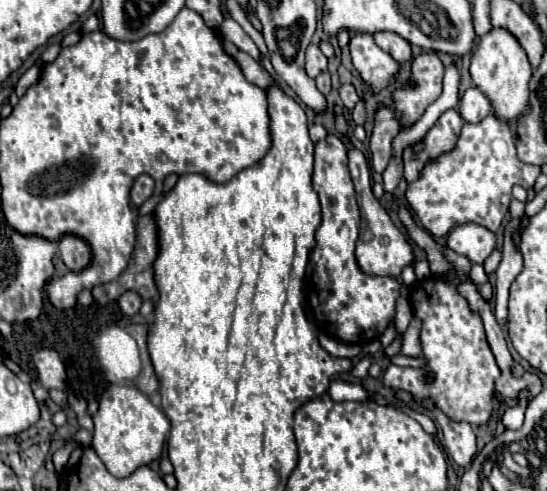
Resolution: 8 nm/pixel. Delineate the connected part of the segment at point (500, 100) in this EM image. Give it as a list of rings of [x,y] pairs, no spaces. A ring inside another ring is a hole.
[[[493,27],[489,33],[479,37],[477,47],[471,55],[469,73],[475,87],[479,87],[491,99],[495,115],[507,119],[509,125],[515,129],[515,119],[519,119],[519,115],[527,111],[527,99],[529,99],[527,83],[531,79],[529,59],[517,37],[503,27]]]

